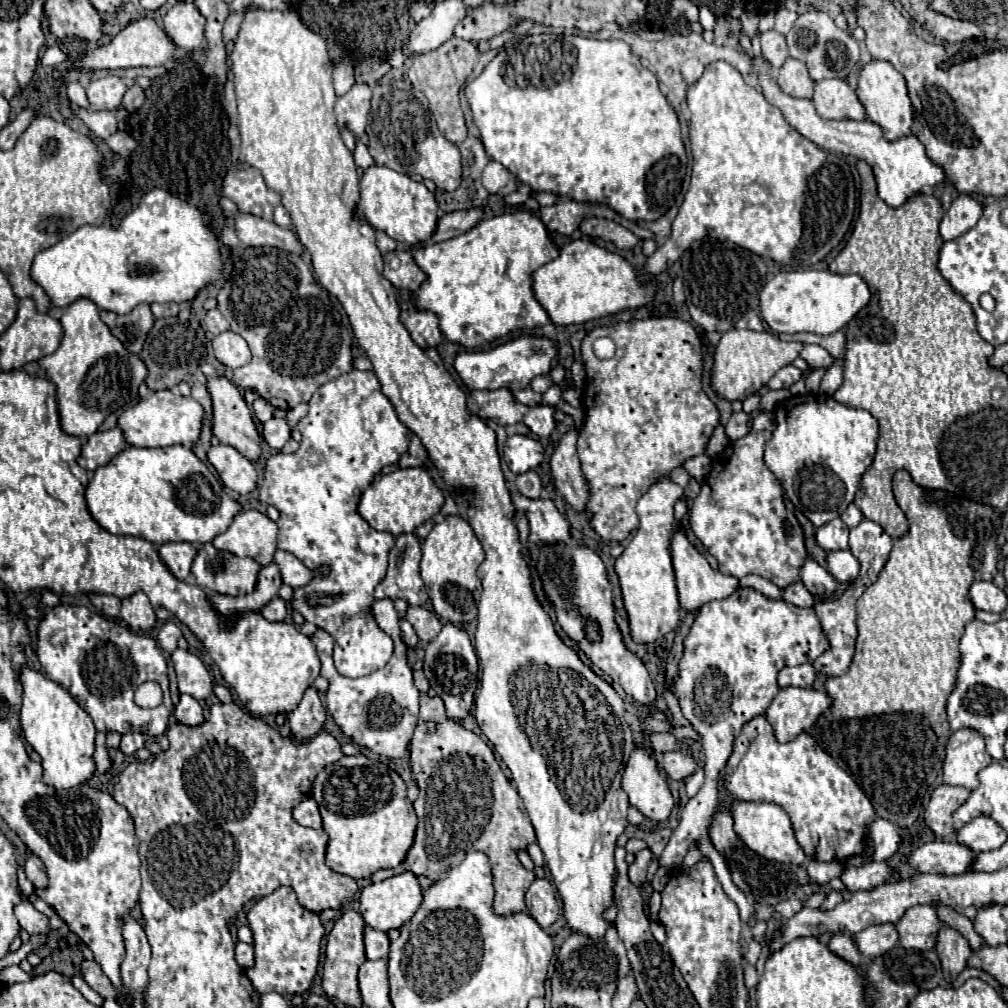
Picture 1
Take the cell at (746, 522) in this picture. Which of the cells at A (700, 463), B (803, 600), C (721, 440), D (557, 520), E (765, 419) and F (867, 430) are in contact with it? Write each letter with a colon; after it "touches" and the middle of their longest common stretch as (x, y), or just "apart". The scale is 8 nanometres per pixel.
A: touches (707, 475)
B: touches (789, 583)
C: touches (723, 450)
D: apart
E: touches (760, 430)
F: touches (771, 470)

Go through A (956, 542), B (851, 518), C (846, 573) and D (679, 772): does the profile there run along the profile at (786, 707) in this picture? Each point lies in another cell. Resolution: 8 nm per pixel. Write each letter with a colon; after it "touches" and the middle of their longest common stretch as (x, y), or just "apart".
A: touches (827, 707)
B: apart
C: apart
D: apart

